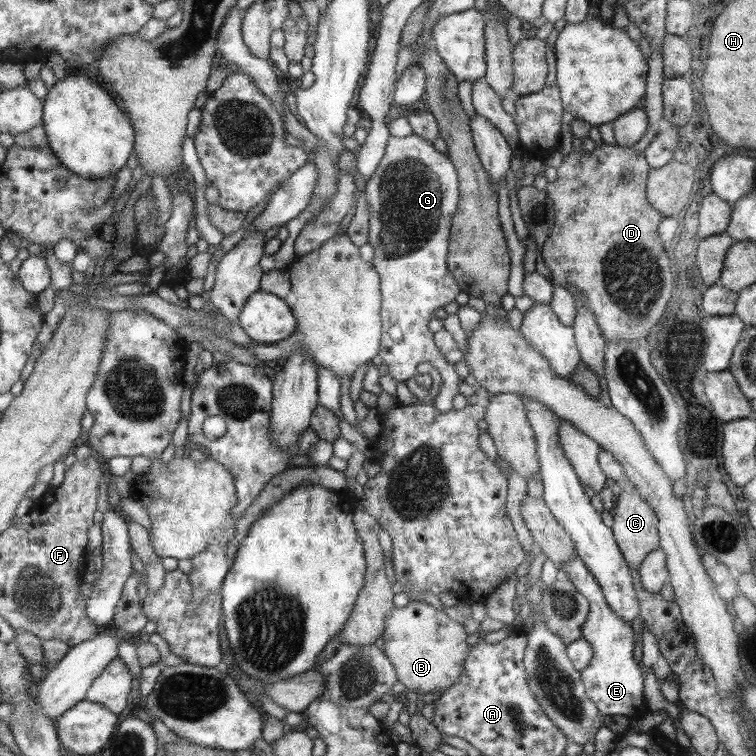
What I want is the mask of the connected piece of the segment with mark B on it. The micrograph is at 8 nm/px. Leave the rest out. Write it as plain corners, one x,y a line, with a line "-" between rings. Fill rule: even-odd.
413,601
404,607
396,607
386,617
383,636
385,654
395,666
397,677
406,689
425,694
444,692
462,676
464,656
468,654
468,634
464,625
450,620
430,603

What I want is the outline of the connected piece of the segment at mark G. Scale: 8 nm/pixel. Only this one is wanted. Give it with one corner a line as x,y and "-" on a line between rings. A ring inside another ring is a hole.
412,133
398,138
391,136
387,142
384,158
377,169
370,175
366,183
367,202
370,211
369,240
375,250
374,266
381,275
382,281
382,347
380,359
387,365
388,373
396,382
414,379
417,367
429,363
436,370
442,370
442,394
438,398
438,410
445,414
454,407
452,401
459,394
459,385
464,383
453,364
441,354
434,344
432,332
428,330
428,322
432,312
437,308
454,302
460,294
461,287
457,278
448,267
449,244
452,240
452,224
454,213
460,205
460,178
452,159
438,152
434,145

